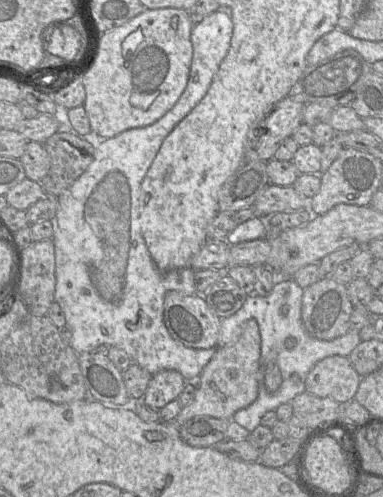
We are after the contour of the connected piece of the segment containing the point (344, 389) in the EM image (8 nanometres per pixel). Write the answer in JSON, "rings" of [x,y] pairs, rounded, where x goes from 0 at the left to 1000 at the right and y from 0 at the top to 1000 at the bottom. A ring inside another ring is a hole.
{"rings":[[[867,714],[815,738],[799,759],[796,781],[825,797],[901,811],[924,803],[940,765],[943,757],[911,718]]]}

